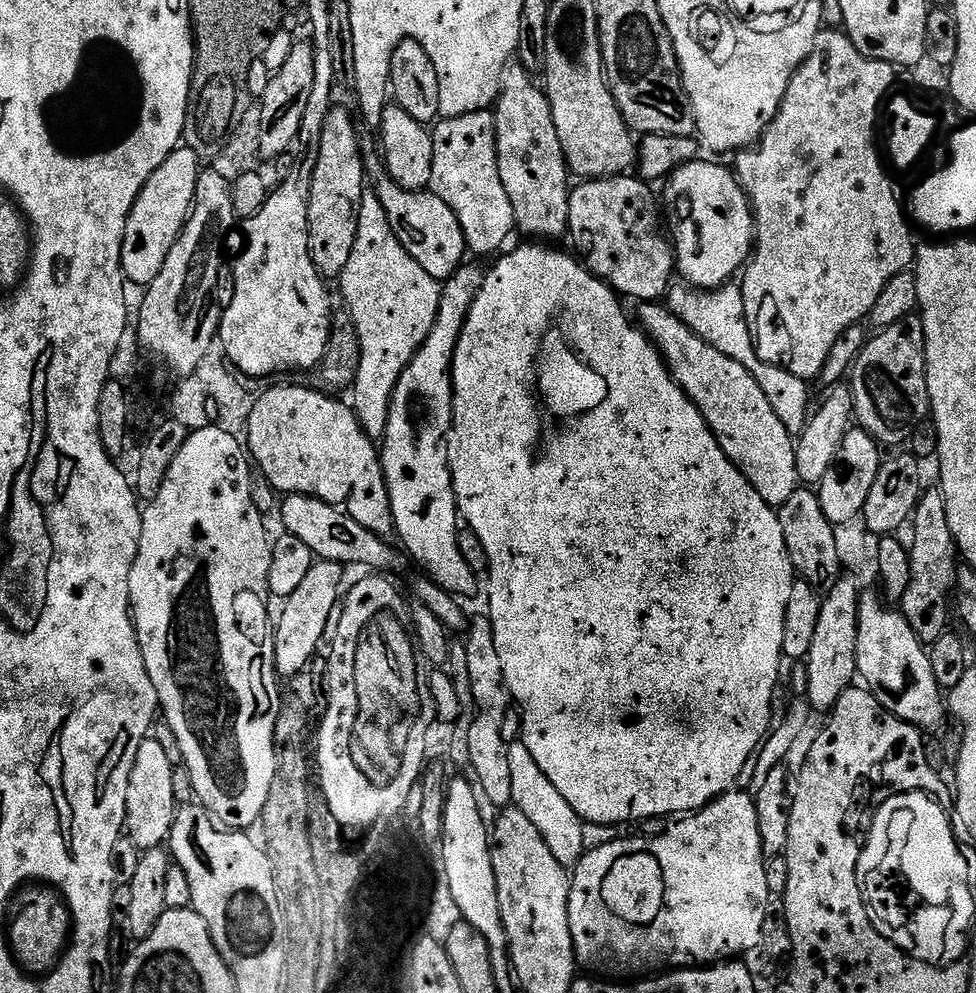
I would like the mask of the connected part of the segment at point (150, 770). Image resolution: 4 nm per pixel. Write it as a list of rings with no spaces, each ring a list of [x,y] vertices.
[[[155,738],[143,740],[138,746],[134,766],[126,790],[126,836],[139,850],[159,848],[172,835],[172,823],[178,805],[174,798],[174,765]]]

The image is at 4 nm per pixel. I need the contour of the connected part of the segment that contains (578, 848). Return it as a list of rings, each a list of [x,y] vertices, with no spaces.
[[[516,740],[514,743],[511,741],[507,745],[506,752],[512,780],[511,803],[520,808],[526,814],[526,818],[537,827],[559,864],[569,870],[573,869],[585,853],[582,844],[583,821],[562,794],[555,789],[553,783],[546,778],[546,774],[538,769],[537,762],[531,757],[530,750],[526,749],[522,740]]]

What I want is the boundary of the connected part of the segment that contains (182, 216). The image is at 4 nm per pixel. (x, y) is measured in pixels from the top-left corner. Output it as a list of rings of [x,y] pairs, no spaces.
[[[181,146],[168,155],[166,162],[162,162],[162,166],[150,174],[146,186],[142,186],[130,210],[122,242],[122,266],[129,285],[147,286],[154,282],[154,278],[158,278],[158,270],[162,270],[166,254],[170,254],[188,220],[188,213],[192,211],[192,204],[196,201],[196,183],[201,171],[202,165],[195,150]]]

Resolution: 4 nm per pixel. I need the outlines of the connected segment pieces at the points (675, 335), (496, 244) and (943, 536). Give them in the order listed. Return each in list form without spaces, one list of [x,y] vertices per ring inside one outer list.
[[[644,302],[639,305],[635,319],[638,321],[638,327],[649,340],[656,346],[657,352],[664,358],[664,364],[668,372],[675,380],[676,385],[687,394],[692,405],[694,405],[706,418],[718,446],[730,458],[730,462],[738,471],[762,494],[762,498],[770,507],[779,510],[787,500],[790,494],[794,494],[798,485],[801,483],[798,476],[798,470],[795,469],[795,450],[794,436],[788,433],[788,428],[784,425],[784,420],[779,416],[777,405],[773,404],[766,394],[762,394],[762,386],[755,378],[746,371],[734,358],[726,354],[718,354],[714,346],[702,342],[686,322],[682,322],[668,309],[664,302]]]
[[[485,110],[449,120],[441,119],[431,133],[434,166],[430,174],[430,190],[438,194],[438,198],[450,206],[450,210],[454,210],[471,255],[499,253],[505,247],[504,239],[513,235],[516,219],[514,206],[510,206],[510,198],[506,198],[506,186],[502,186],[502,178],[498,174],[496,121],[493,113]]]
[[[932,486],[929,492],[927,489],[921,495],[919,502],[916,503],[916,510],[912,513],[911,528],[912,544],[910,540],[910,547],[908,548],[910,586],[906,586],[906,594],[902,594],[902,598],[898,601],[898,611],[906,618],[906,622],[910,622],[910,630],[914,630],[914,634],[920,641],[924,645],[930,646],[934,642],[938,642],[938,638],[942,638],[944,632],[949,631],[948,616],[950,620],[950,601],[954,596],[956,570],[958,567],[958,549],[956,541],[952,538],[950,522],[946,518],[946,502],[939,487]]]

